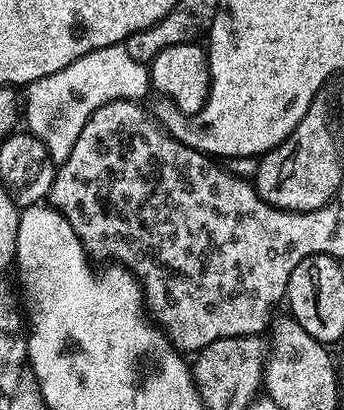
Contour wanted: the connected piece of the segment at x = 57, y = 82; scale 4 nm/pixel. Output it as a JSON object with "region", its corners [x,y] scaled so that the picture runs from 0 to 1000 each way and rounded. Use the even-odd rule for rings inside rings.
{"region":[[[334,107],[331,112],[308,112],[297,122],[273,122],[262,132],[250,132],[238,141],[227,141],[215,151],[203,151],[203,161],[192,161],[180,171],[169,171],[169,180],[145,180],[134,190],[110,190],[96,205],[78,207],[73,234],[64,234],[64,293],[76,300],[78,320],[90,322],[96,332],[113,337],[134,356],[134,366],[145,376],[154,400],[172,405],[192,395],[192,385],[203,385],[203,366],[215,366],[215,346],[227,346],[227,327],[238,327],[238,307],[250,307],[250,298],[265,288],[285,266],[308,259],[334,244],[390,244],[398,249],[416,246],[419,232],[433,232],[436,224],[436,166],[433,159],[413,151],[390,151],[390,141],[378,141],[378,122],[366,122],[358,107]]]}

